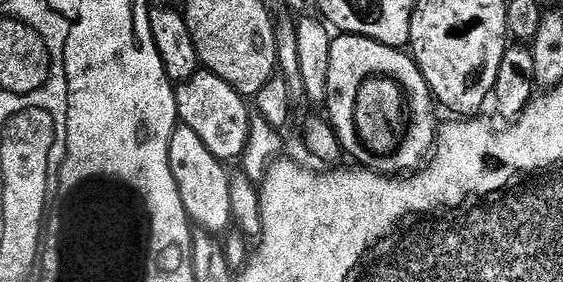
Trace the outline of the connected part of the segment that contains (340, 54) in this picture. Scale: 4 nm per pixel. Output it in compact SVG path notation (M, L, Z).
M335 38L331 41L329 54L329 74L327 86L327 98L325 102L325 114L329 118L330 131L336 135L342 149L355 158L358 165L364 169L377 166L377 154L374 154L364 142L361 141L356 124L356 100L362 86L367 80L375 78L375 70L381 66L376 63L377 46L369 40L343 40L339 42Z

